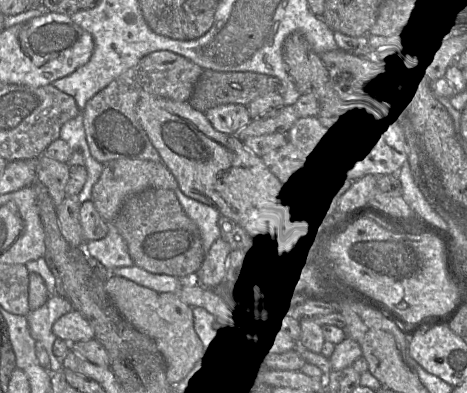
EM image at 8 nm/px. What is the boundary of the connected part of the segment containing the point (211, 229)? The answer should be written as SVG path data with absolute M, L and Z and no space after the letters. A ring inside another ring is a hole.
M178 188L174 190L174 193L185 213L198 225L202 234L203 249L206 255L212 244L221 237L218 227L221 213L210 205L189 198Z

